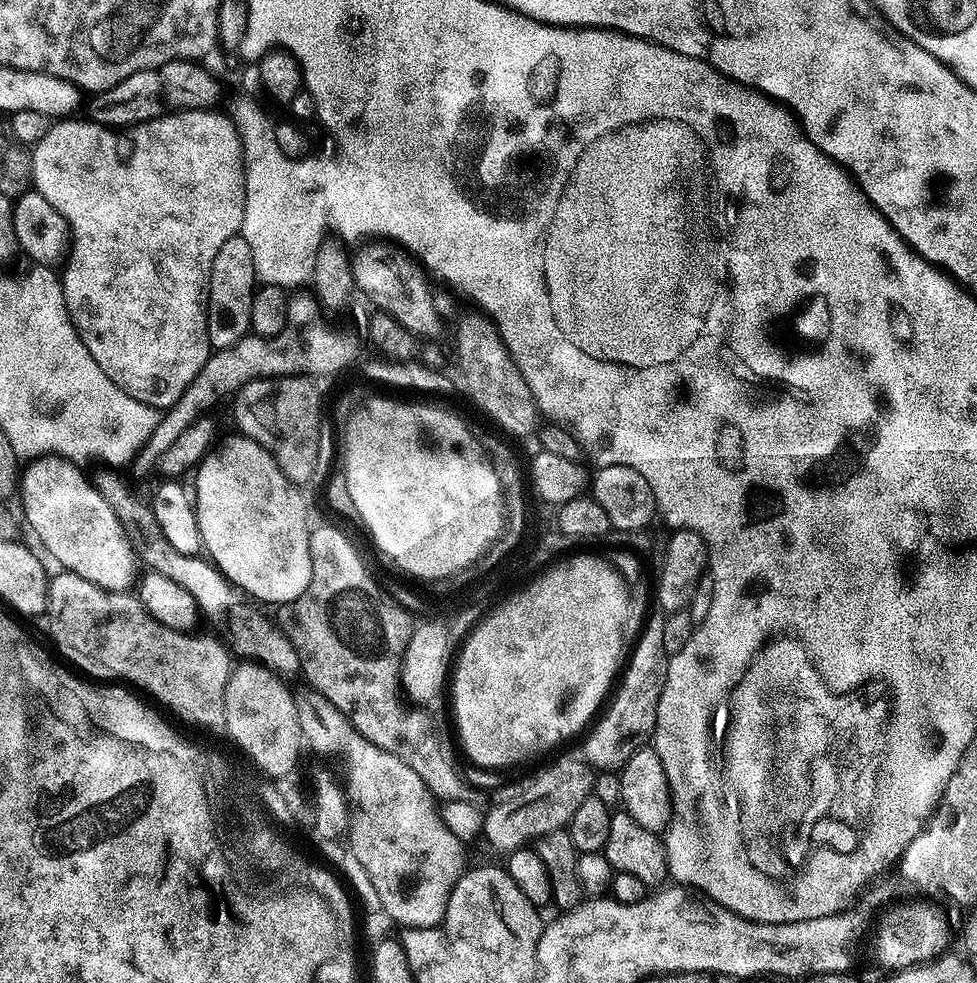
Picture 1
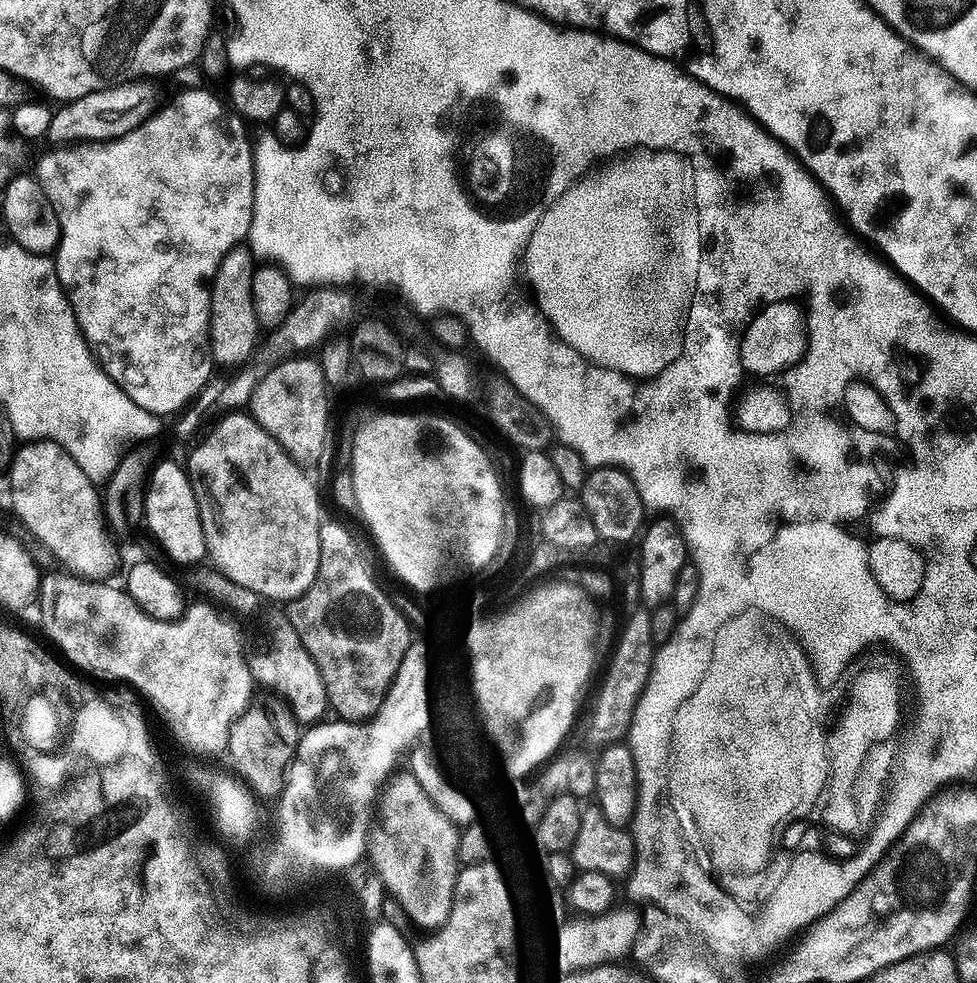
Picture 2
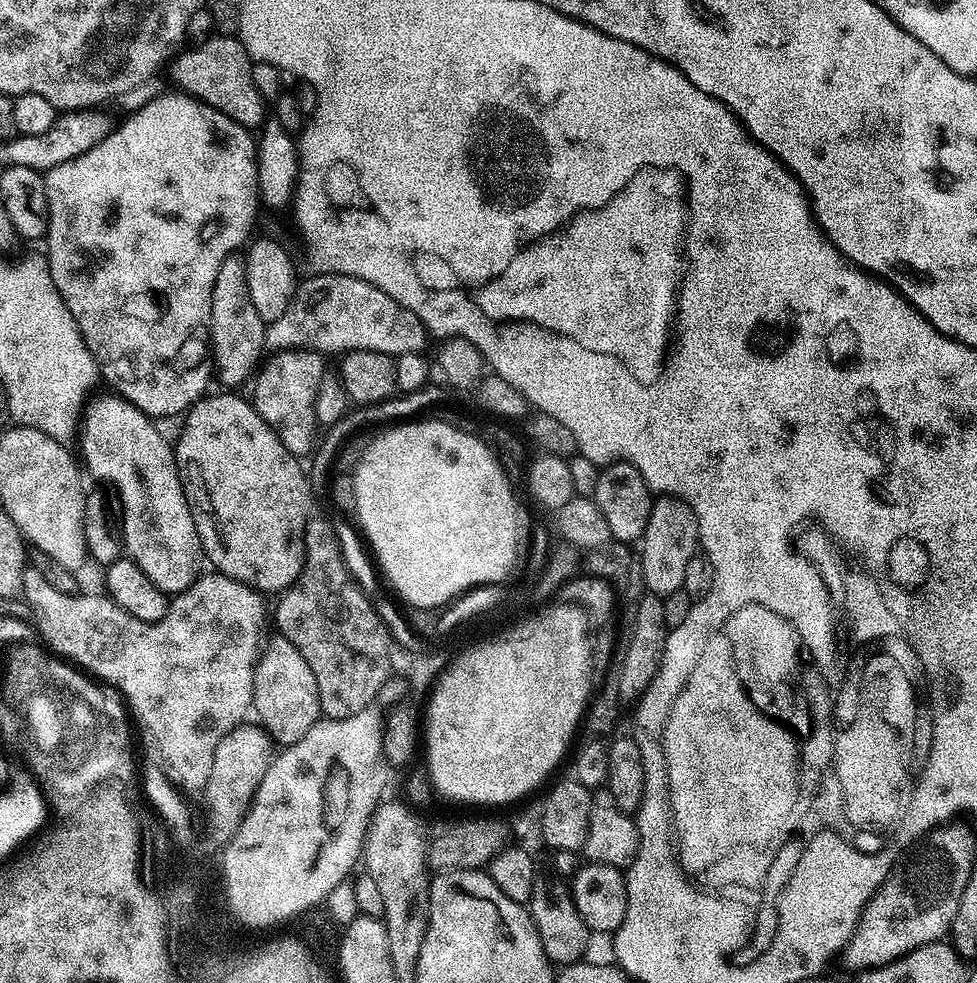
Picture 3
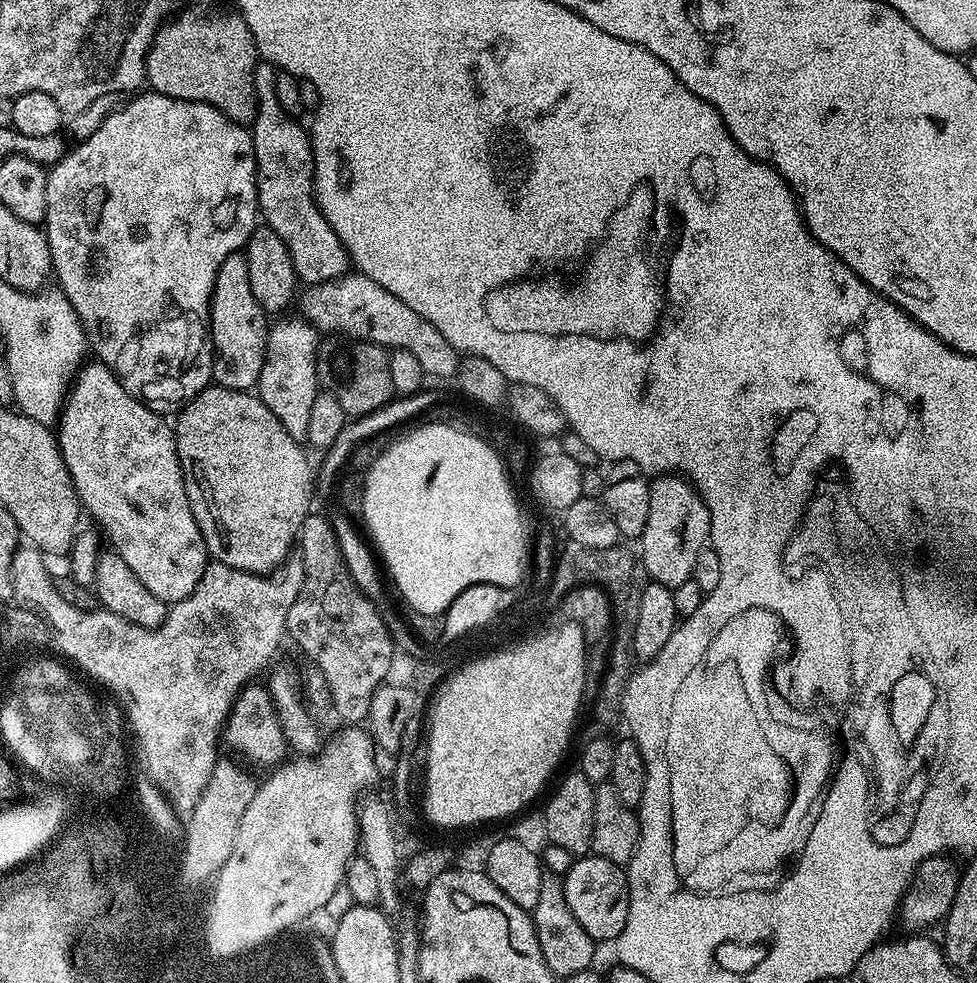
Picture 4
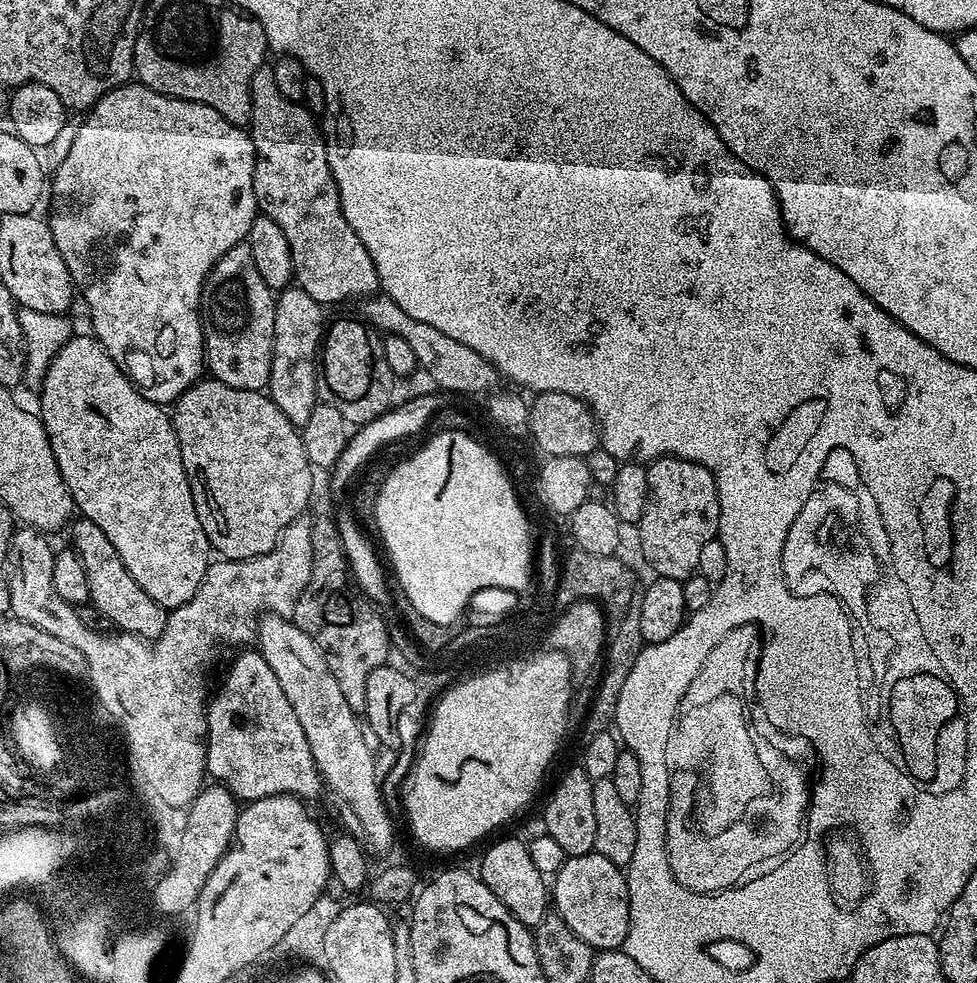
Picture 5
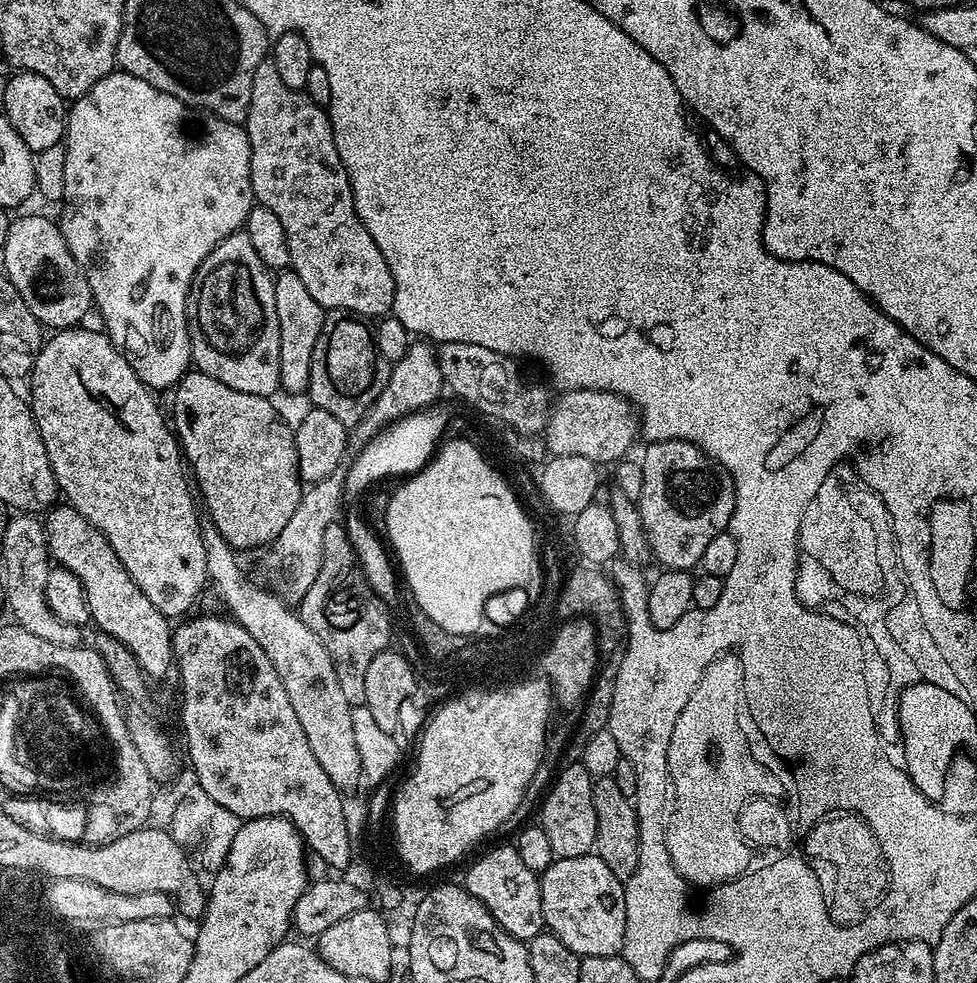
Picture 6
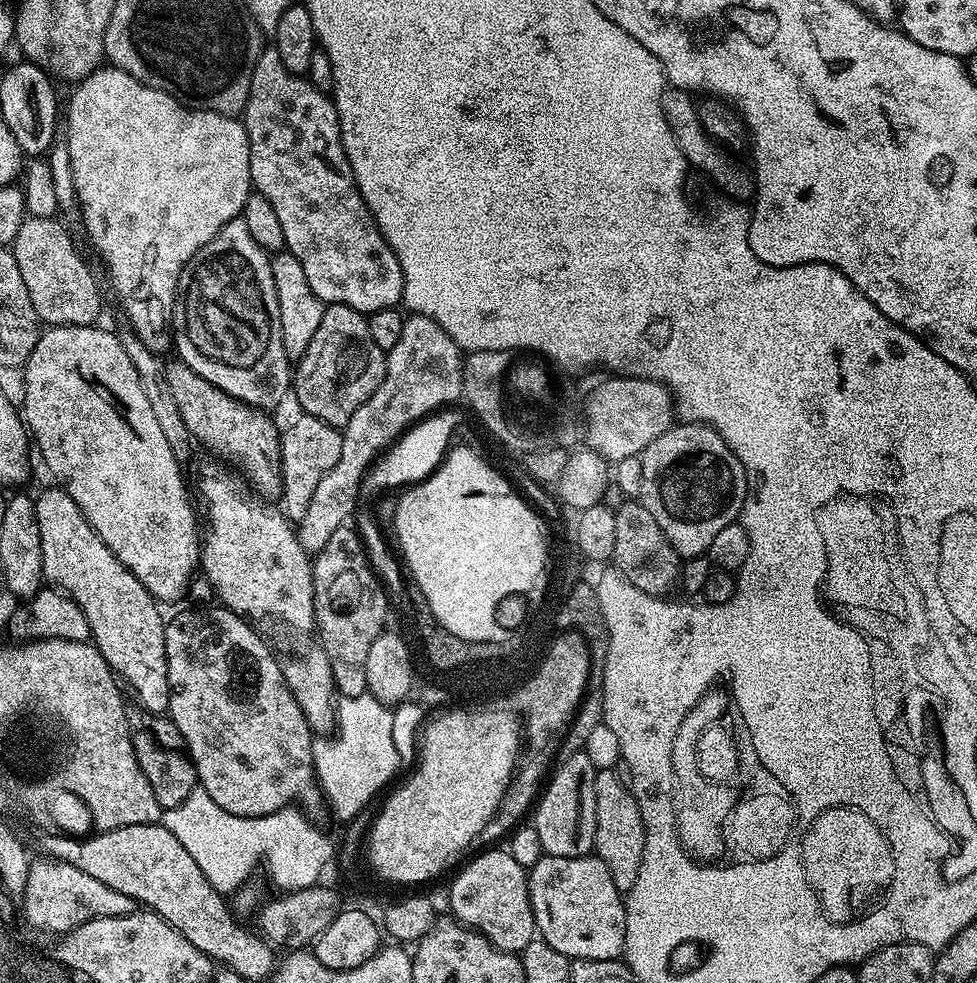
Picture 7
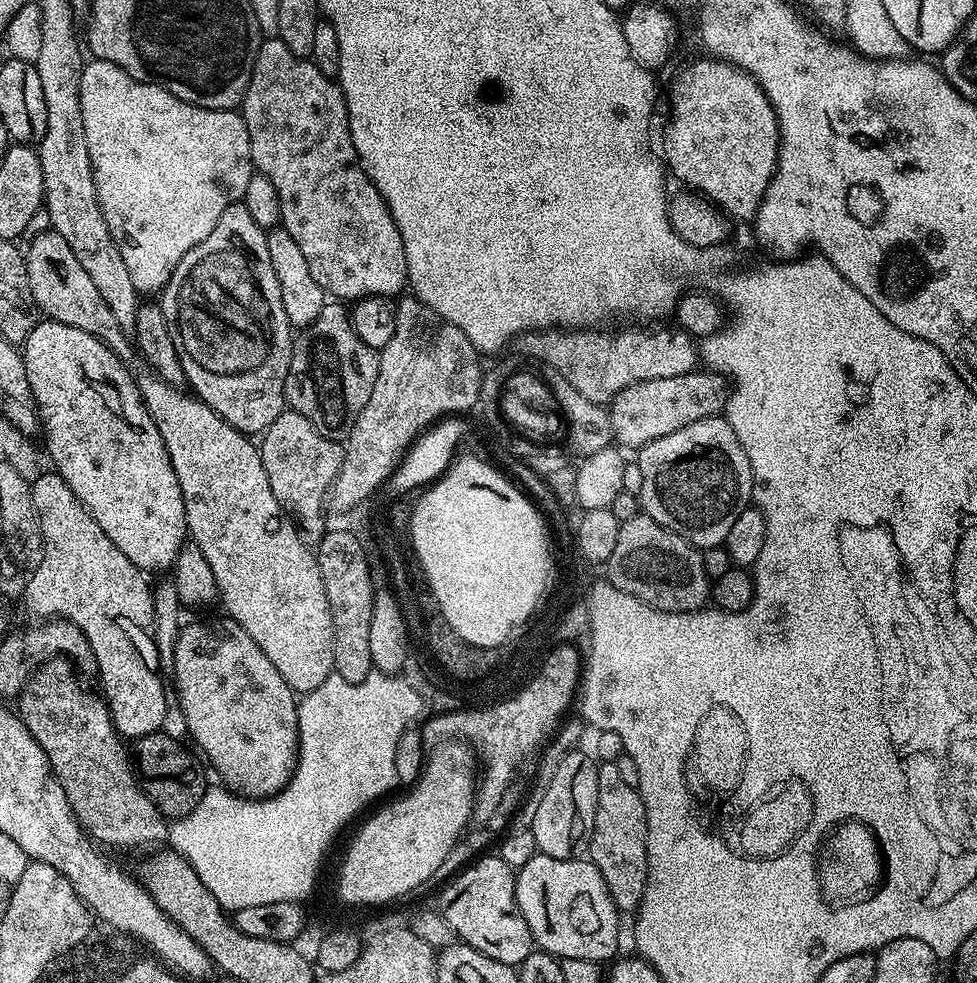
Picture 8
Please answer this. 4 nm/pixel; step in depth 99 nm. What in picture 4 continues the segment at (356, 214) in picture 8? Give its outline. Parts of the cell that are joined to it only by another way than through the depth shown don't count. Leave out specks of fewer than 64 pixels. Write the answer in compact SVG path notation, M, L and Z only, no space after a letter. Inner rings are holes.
M260 62L256 65L256 73L254 74L254 82L256 83L256 117L252 119L250 131L252 134L252 145L256 151L256 203L258 205L259 215L262 217L263 223L267 227L274 230L274 234L278 234L278 238L282 238L282 242L286 242L286 250L290 250L290 258L294 262L294 270L296 271L296 279L305 285L311 286L321 284L322 281L337 280L338 277L345 275L349 271L350 261L348 252L344 248L343 242L338 238L338 234L334 234L334 230L330 226L330 222L326 222L326 218L321 214L320 207L316 204L316 198L312 190L312 179L314 178L314 162L312 161L312 141L309 133L299 123L297 117L286 114L286 110L282 110L282 106L276 97L276 73L277 65L267 62Z

